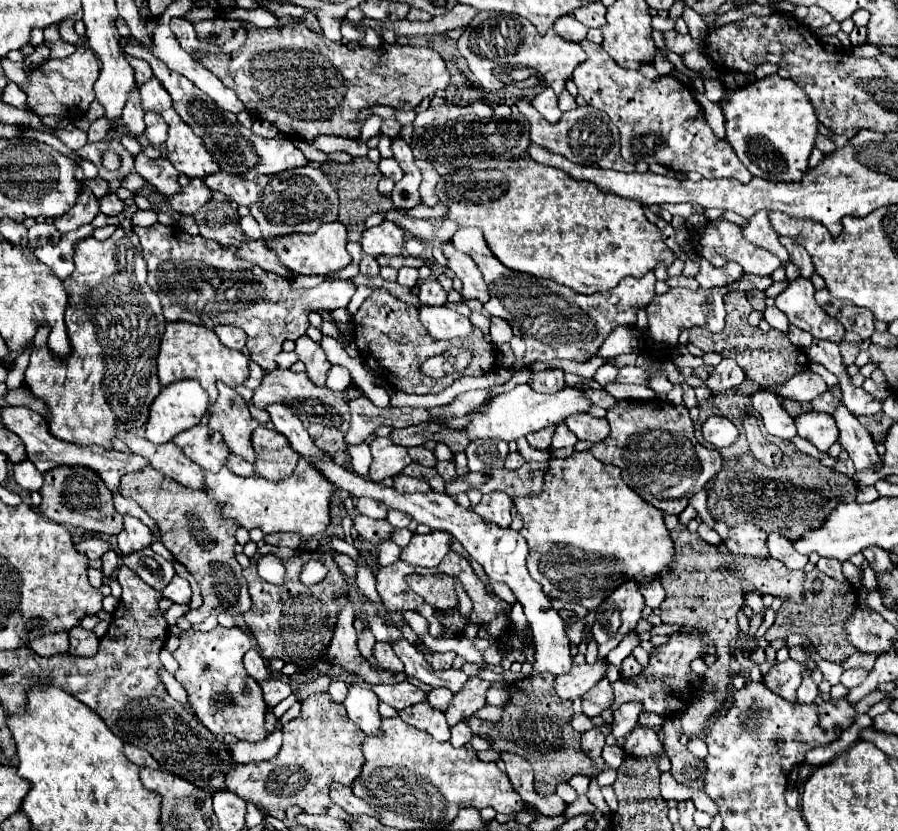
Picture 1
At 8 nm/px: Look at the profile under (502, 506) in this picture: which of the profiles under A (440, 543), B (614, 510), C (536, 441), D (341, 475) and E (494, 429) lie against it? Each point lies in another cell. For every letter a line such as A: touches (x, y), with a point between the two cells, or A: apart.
A: apart
B: touches (513, 504)
C: apart
D: touches (487, 520)
E: apart

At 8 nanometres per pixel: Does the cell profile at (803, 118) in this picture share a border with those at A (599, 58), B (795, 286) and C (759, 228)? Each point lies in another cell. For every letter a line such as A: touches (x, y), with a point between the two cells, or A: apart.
A: touches (738, 157)
B: apart
C: apart

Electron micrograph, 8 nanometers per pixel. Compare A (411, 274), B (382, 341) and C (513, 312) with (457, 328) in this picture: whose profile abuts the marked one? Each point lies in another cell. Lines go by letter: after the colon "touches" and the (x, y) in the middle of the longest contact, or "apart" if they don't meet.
A: apart
B: touches (428, 330)
C: apart

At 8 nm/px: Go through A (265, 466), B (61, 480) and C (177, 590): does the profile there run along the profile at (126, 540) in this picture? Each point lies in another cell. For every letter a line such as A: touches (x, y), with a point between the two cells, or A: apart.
A: apart
B: touches (122, 525)
C: apart

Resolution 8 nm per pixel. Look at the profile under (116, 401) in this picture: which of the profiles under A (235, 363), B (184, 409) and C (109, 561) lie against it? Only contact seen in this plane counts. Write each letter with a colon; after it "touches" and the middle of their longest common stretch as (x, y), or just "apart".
A: touches (157, 356)
B: touches (149, 408)
C: apart

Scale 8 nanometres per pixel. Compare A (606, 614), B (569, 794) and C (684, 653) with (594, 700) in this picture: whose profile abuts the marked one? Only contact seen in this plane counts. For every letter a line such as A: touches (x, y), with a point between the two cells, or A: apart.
A: apart
B: apart
C: touches (613, 695)

